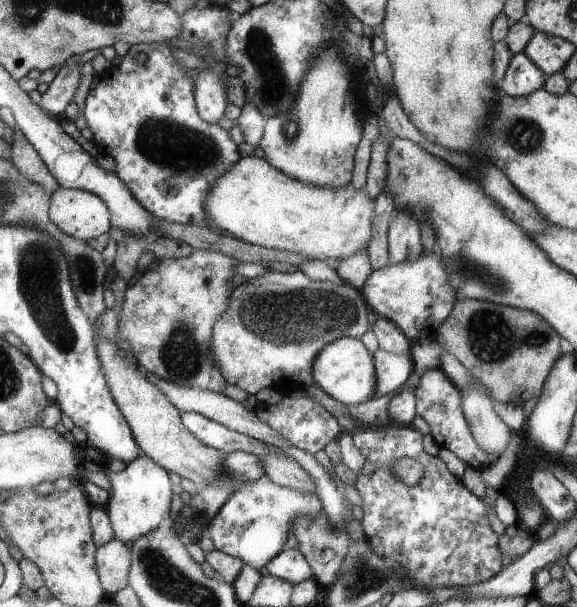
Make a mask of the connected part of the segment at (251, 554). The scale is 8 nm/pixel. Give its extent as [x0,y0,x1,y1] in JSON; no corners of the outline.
[205,479,323,570]

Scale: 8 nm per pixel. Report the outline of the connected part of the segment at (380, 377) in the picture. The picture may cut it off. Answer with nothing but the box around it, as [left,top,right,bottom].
[374,348,414,398]

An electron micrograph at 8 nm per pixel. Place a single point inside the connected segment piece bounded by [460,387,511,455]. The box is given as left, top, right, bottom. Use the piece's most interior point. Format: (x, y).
(490, 432)

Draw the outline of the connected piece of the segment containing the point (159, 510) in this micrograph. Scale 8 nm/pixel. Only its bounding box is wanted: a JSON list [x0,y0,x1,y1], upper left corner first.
[101,453,174,544]

